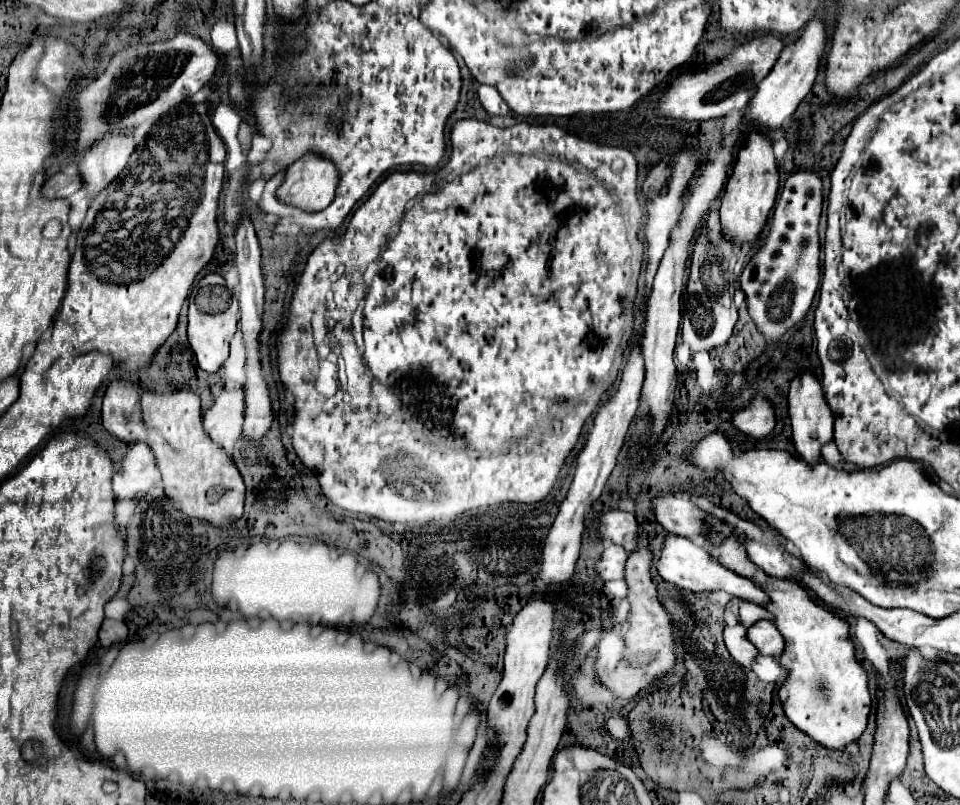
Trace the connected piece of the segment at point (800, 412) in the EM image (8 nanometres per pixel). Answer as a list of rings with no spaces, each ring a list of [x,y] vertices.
[[[813,369],[803,371],[799,377],[791,381],[787,401],[789,401],[789,419],[791,419],[795,449],[807,463],[817,463],[821,447],[833,439],[833,415],[827,405],[821,379],[813,373]]]

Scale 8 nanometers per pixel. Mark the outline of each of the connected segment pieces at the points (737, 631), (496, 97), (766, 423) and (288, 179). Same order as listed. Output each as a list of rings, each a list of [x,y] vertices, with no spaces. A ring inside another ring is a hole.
[[[737,623],[733,627],[725,627],[723,629],[723,641],[727,651],[731,653],[731,657],[743,665],[743,667],[751,667],[751,663],[757,657],[757,649],[753,647],[753,643],[747,639],[747,629]]]
[[[479,85],[479,101],[489,115],[509,115],[511,113],[511,109],[501,99],[497,89],[493,89],[489,85]]]
[[[757,395],[747,407],[743,407],[739,413],[731,417],[731,423],[735,429],[743,431],[745,435],[765,437],[775,427],[773,405],[763,395]]]
[[[305,155],[293,163],[283,177],[275,197],[307,213],[323,211],[335,197],[339,175],[333,163],[319,155]]]

